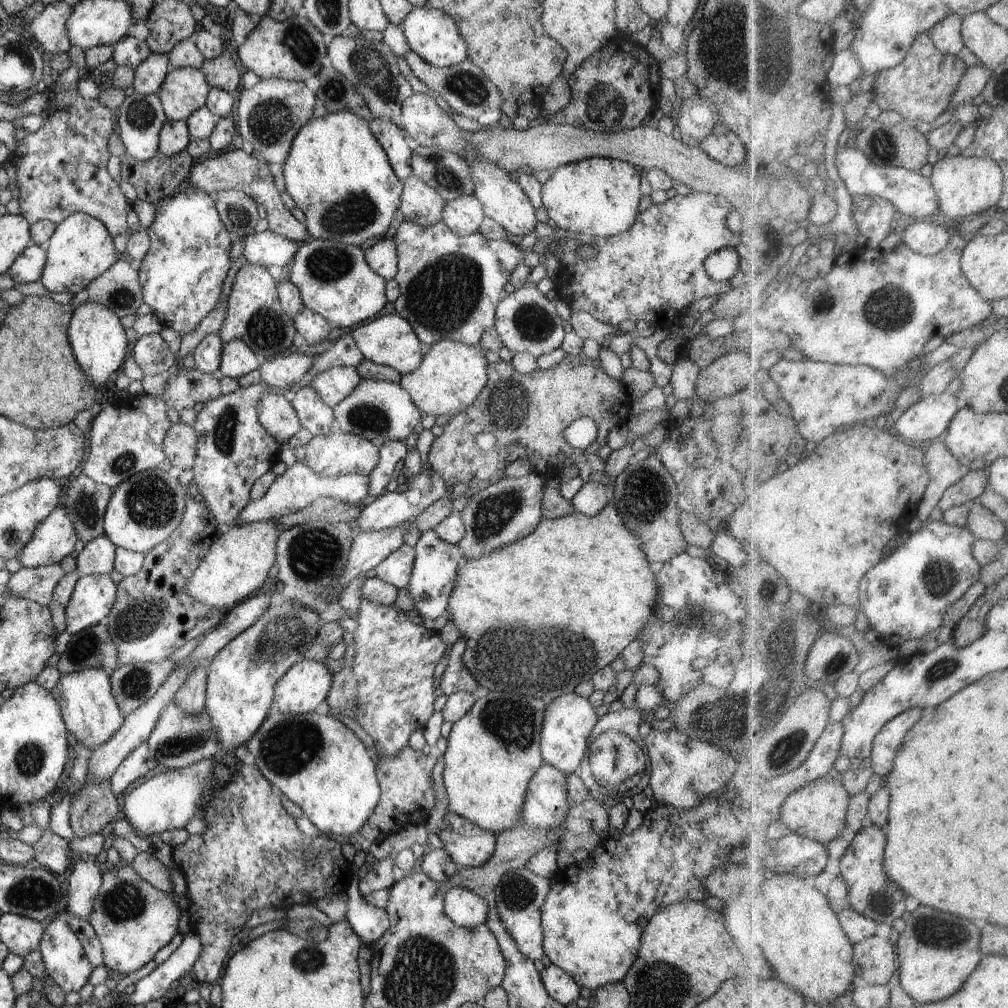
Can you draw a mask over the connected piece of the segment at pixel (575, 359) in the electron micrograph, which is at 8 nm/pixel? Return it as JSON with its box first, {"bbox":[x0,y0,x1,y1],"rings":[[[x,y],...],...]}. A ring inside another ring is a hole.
{"bbox":[428,352,633,489],"rings":[[[583,352],[578,355],[565,355],[564,360],[554,368],[537,368],[528,374],[516,372],[508,361],[490,363],[487,366],[486,386],[464,412],[450,419],[443,434],[434,439],[428,452],[428,462],[430,468],[434,469],[451,489],[460,482],[495,483],[505,477],[505,468],[514,460],[518,460],[518,457],[528,458],[535,468],[534,472],[544,478],[561,476],[564,468],[574,464],[584,483],[598,481],[608,488],[614,479],[605,473],[605,460],[599,456],[599,448],[606,445],[606,436],[611,428],[631,423],[632,413],[633,400],[624,384],[612,378],[602,368],[598,359],[591,359]],[[580,417],[590,417],[599,430],[596,440],[585,449],[575,449],[563,437],[564,429]]]}

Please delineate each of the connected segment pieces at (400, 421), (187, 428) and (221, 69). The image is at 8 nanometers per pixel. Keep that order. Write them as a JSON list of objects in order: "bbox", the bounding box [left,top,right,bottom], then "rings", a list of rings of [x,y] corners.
[{"bbox":[333,379,422,448],"rings":[[[362,379],[344,400],[333,406],[333,413],[342,431],[361,436],[378,448],[387,441],[406,442],[406,438],[414,434],[422,418],[421,410],[400,383],[372,379]]]},{"bbox":[163,423,198,472],"rings":[[[174,423],[168,429],[163,447],[175,472],[193,468],[198,441],[194,427],[186,423]]]},{"bbox":[201,54,240,92],"rings":[[[222,54],[212,60],[205,60],[202,63],[201,71],[205,74],[209,85],[228,92],[234,92],[240,84],[240,70],[228,54]]]}]

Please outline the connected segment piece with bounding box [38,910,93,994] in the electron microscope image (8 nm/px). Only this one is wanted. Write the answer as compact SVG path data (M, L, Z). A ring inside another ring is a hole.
M68 910L63 914L57 914L48 926L45 926L42 942L39 944L38 950L41 952L42 960L47 975L64 990L65 994L72 990L79 991L88 981L93 966L86 958L85 950L76 936L76 932L72 930L69 920L71 914Z

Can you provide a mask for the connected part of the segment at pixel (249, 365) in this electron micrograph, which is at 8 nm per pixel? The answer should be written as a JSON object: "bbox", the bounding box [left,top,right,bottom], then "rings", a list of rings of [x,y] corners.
{"bbox":[218,339,266,379],"rings":[[[240,339],[223,344],[218,375],[238,379],[252,370],[256,370],[266,358],[252,352],[248,345]]]}

